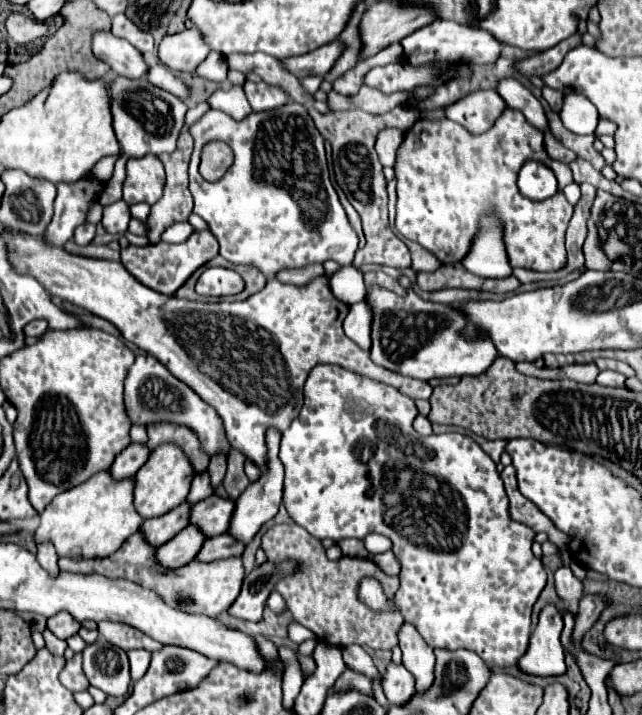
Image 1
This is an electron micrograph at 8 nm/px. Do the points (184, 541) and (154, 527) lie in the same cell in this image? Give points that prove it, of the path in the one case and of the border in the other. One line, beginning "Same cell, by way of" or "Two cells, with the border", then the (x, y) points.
Two cells, with the border (156, 547), (172, 540), (181, 530), (184, 530), (189, 525)

